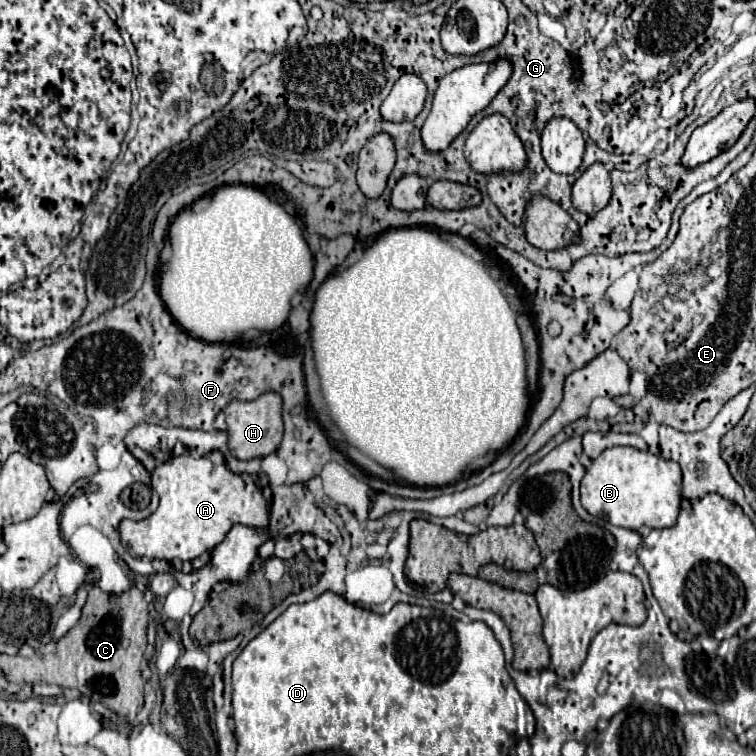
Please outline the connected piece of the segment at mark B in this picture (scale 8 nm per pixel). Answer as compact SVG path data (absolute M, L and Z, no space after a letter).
M613 446L601 452L599 458L593 460L591 468L581 480L581 504L591 516L607 518L613 526L639 530L641 526L649 528L671 528L677 522L681 502L681 468L673 460L665 460L661 456L653 456L649 452L641 452L631 446Z

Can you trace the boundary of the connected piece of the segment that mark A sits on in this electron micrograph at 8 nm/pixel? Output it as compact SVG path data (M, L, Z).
M177 456L151 472L151 486L159 494L157 510L139 522L121 520L121 544L139 558L193 560L205 550L213 550L233 524L265 528L269 512L259 486L247 476L233 474L225 464L213 464L209 458Z

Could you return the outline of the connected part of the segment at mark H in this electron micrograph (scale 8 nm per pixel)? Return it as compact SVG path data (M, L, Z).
M265 392L251 402L231 400L223 410L227 414L227 434L229 434L231 454L239 460L253 460L273 454L283 440L281 408L283 408L283 400L277 392Z

